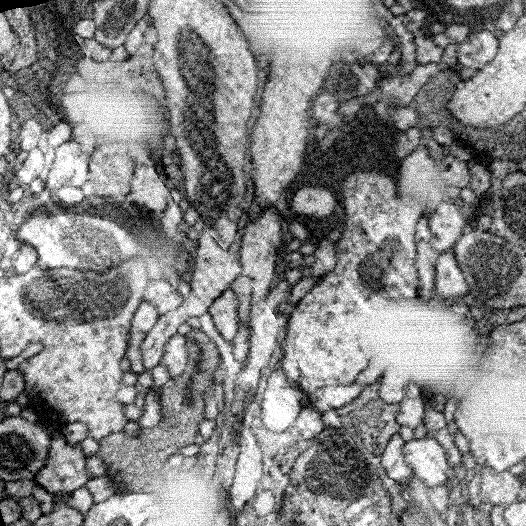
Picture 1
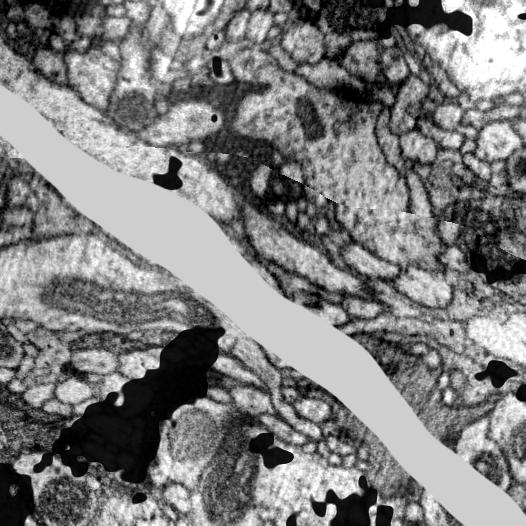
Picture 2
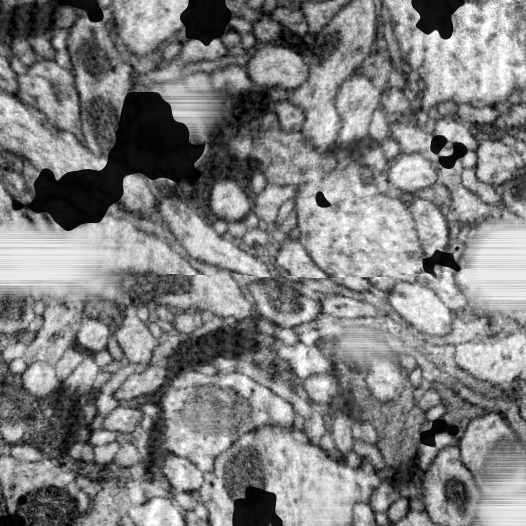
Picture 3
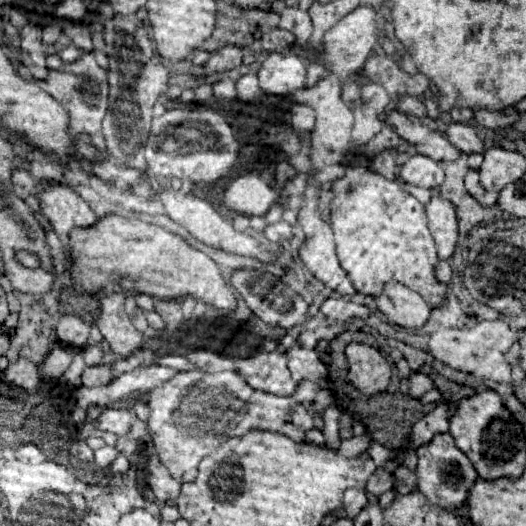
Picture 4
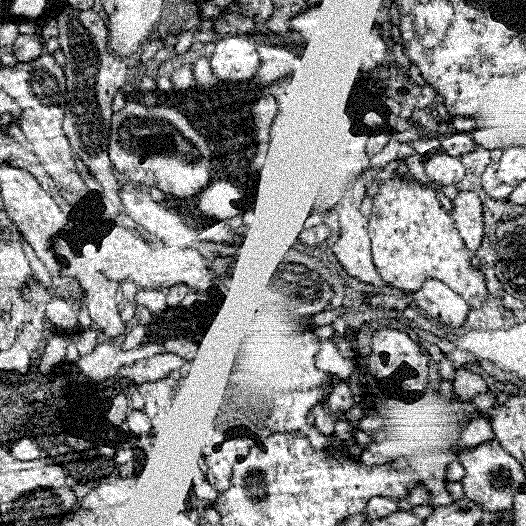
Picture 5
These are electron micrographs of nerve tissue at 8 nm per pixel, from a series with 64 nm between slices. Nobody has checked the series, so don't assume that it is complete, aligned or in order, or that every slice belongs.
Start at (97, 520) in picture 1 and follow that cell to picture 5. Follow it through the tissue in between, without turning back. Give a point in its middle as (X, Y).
(493, 478)

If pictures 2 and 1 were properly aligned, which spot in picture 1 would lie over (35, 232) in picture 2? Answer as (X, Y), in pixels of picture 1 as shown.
(237, 20)

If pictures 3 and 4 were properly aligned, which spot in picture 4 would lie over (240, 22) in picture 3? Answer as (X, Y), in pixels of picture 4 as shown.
(254, 31)

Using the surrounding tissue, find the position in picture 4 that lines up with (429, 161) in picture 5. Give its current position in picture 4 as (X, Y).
(401, 163)

